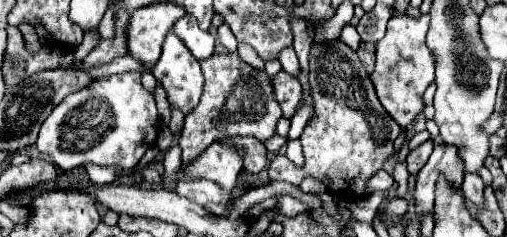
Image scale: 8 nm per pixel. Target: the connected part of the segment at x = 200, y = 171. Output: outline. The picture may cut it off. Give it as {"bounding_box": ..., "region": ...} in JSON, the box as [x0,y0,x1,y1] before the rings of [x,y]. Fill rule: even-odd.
{"bounding_box":[184,143,244,193],"region":[[[212,143],[194,163],[190,163],[184,171],[184,177],[204,177],[220,185],[224,193],[232,193],[238,177],[242,173],[244,151],[230,143]]]}

